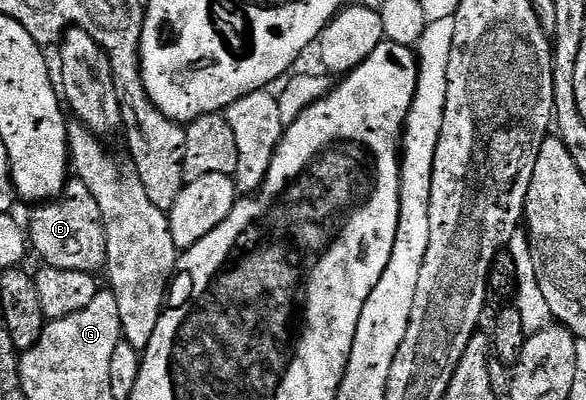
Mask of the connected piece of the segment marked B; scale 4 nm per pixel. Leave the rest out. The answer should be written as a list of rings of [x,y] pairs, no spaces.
[[[78,180],[68,181],[63,187],[63,193],[54,200],[44,204],[35,204],[30,207],[25,221],[25,230],[29,235],[29,246],[32,251],[39,253],[40,263],[43,266],[65,269],[69,272],[83,272],[98,275],[107,265],[107,245],[103,223],[99,217],[96,202],[89,196],[89,192]]]

